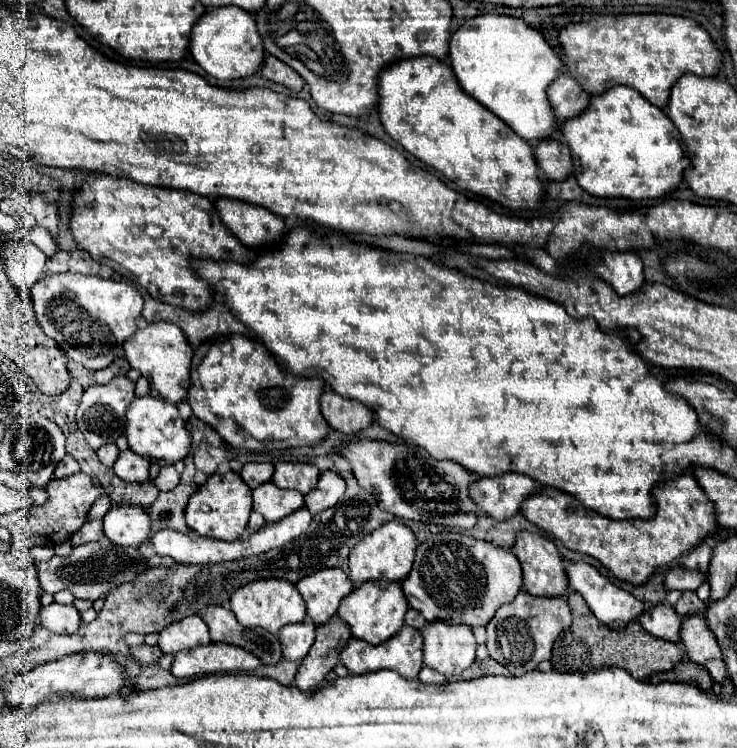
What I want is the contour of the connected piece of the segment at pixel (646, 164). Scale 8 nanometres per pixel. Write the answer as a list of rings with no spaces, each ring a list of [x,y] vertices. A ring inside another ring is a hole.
[[[564,72],[552,84],[548,96],[558,122],[564,122],[562,134],[574,156],[574,176],[588,194],[648,200],[674,192],[684,180],[684,172],[690,168],[690,156],[688,150],[686,154],[682,150],[680,132],[666,112],[648,104],[640,92],[620,86],[604,92],[604,96],[590,96],[572,74]],[[586,108],[588,112],[584,112]],[[574,116],[576,120],[570,120]]]

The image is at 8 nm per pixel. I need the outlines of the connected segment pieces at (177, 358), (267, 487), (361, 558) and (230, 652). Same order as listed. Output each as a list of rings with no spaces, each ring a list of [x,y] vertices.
[[[152,322],[146,328],[140,328],[134,336],[124,342],[124,354],[132,368],[140,370],[142,376],[150,380],[150,394],[154,398],[164,398],[172,404],[180,404],[186,400],[190,388],[190,362],[192,362],[192,346],[180,326],[172,322]]]
[[[272,482],[260,484],[254,492],[254,510],[266,520],[280,520],[304,506],[304,496],[296,490],[282,490]]]
[[[386,522],[376,532],[368,534],[356,548],[350,552],[350,576],[356,586],[368,582],[368,580],[390,580],[390,582],[402,582],[414,562],[416,552],[416,536],[414,532],[400,522]]]
[[[212,642],[208,646],[178,652],[170,672],[176,678],[190,678],[216,672],[246,672],[258,666],[260,660],[250,652],[246,652],[244,648],[224,642]]]

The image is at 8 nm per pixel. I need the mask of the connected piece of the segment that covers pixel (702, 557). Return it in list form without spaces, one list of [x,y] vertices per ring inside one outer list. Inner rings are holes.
[[[700,544],[694,548],[694,552],[684,556],[684,566],[686,568],[698,568],[700,572],[706,572],[710,566],[710,558],[712,558],[712,548],[708,544]]]

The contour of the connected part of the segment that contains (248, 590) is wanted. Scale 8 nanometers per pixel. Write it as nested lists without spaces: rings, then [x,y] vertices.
[[[256,580],[252,584],[246,584],[244,588],[238,588],[232,594],[232,612],[244,626],[260,626],[272,634],[278,634],[282,626],[302,622],[306,616],[306,606],[296,590],[296,586],[288,580]]]

